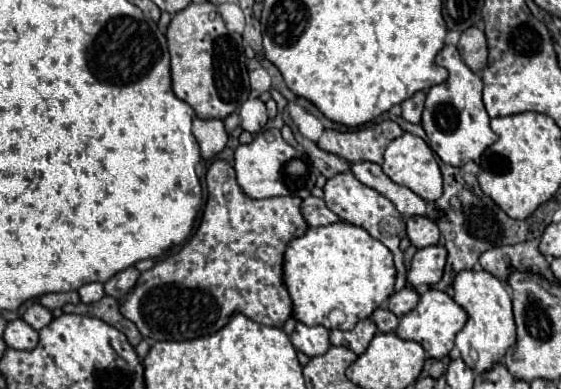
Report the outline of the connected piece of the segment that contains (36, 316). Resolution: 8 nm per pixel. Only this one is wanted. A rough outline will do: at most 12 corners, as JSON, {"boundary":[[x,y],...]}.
{"boundary":[[39,303],[29,305],[23,321],[35,331],[51,319],[51,311]]}

